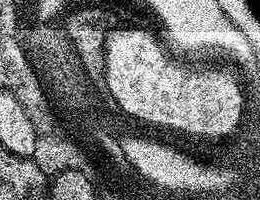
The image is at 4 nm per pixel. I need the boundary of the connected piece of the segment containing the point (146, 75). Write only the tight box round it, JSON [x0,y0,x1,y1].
[105,28,243,139]

